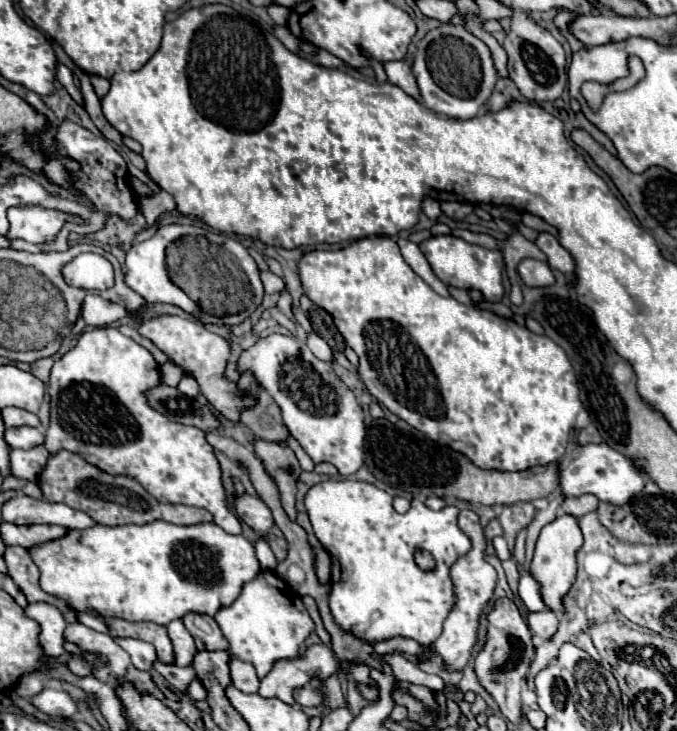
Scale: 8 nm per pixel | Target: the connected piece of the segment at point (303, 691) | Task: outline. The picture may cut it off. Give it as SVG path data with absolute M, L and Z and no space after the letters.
M308 685L308 687L300 687L298 691L294 691L294 701L300 703L302 707L316 707L316 705L320 705L324 701L324 697L322 697L322 693L314 691Z

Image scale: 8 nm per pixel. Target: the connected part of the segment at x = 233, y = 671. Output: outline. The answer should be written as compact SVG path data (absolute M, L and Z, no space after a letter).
M232 657L230 659L230 677L232 677L232 685L244 693L258 693L258 689L260 689L260 679L256 677L256 669L248 661Z

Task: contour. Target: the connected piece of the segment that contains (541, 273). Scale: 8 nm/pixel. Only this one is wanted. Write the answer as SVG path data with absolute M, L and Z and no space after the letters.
M522 259L522 261L524 263L518 265L518 273L526 287L548 287L556 283L548 263L536 261L536 259Z

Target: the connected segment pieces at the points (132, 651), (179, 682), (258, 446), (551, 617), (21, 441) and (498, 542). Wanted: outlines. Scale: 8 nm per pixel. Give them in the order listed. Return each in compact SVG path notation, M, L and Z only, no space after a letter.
M122 637L122 639L116 639L116 643L128 651L128 655L132 657L132 665L136 669L152 669L152 663L156 661L156 649L152 643L146 643L146 641L140 641L140 639L128 639L128 637Z
M156 661L156 663L154 663L154 671L158 671L168 683L172 683L172 685L174 685L176 689L180 689L180 691L186 691L188 683L196 677L192 667L178 667L178 665L162 663L162 661Z
M254 439L252 449L256 457L264 463L266 473L274 479L280 491L282 507L290 519L296 519L296 481L302 473L294 451L288 445L270 443L264 439Z
M544 609L538 613L528 613L528 625L536 637L550 639L558 629L558 615L552 609Z
M34 427L6 429L4 439L12 449L32 449L44 443L44 435L40 433L40 429L34 429Z
M499 536L493 539L492 544L495 548L497 557L501 560L507 560L511 558L512 553L508 548L507 542L504 537Z

